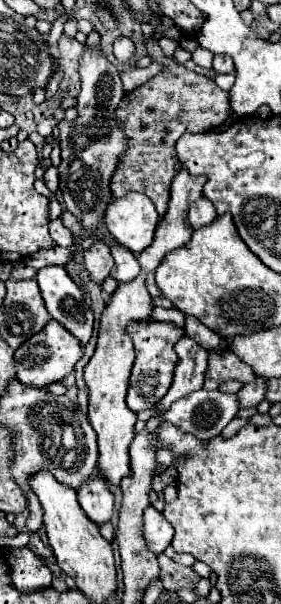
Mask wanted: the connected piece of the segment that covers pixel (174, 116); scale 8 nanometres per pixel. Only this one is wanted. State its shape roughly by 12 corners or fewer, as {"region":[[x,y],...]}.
{"region":[[145,46],[165,70],[127,92],[109,190],[167,212],[175,142],[221,126],[227,92]]}

